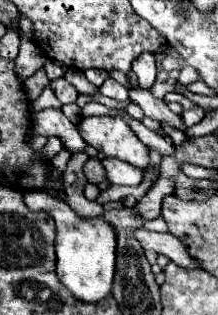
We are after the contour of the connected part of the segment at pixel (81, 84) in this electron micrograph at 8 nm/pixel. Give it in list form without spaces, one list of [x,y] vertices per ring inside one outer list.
[[[67,71],[67,73],[65,73],[65,79],[67,79],[79,93],[85,93],[85,95],[97,93],[97,87],[91,85],[81,71]]]

